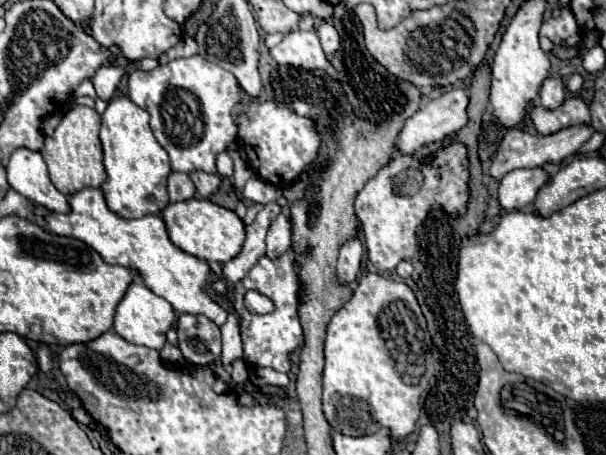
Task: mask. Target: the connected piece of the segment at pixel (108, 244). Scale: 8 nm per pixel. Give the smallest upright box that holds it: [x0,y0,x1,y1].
[34,187,228,325]

